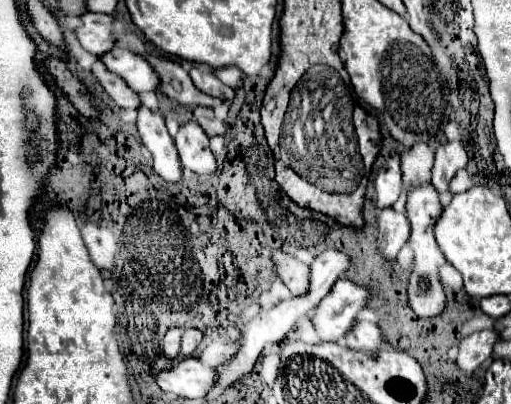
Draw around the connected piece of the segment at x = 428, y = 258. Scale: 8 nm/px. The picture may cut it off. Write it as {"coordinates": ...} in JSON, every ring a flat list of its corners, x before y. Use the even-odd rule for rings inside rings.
{"coordinates":[[431,183,415,185,407,191,407,219,411,223,411,247,415,251,415,267,409,279,409,305,417,313,417,317,435,317,443,311,445,305,445,293,439,281,439,265,445,263,443,253,437,247,433,227,441,215,441,203,439,193]]}

